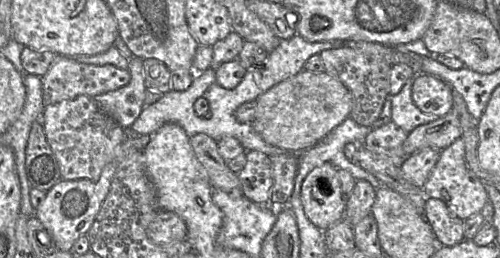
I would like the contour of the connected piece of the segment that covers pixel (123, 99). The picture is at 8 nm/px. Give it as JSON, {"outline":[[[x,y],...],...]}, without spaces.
{"outline":[[[133,56],[128,68],[131,78],[125,86],[93,98],[96,104],[122,128],[128,129],[144,107],[143,59]]]}

